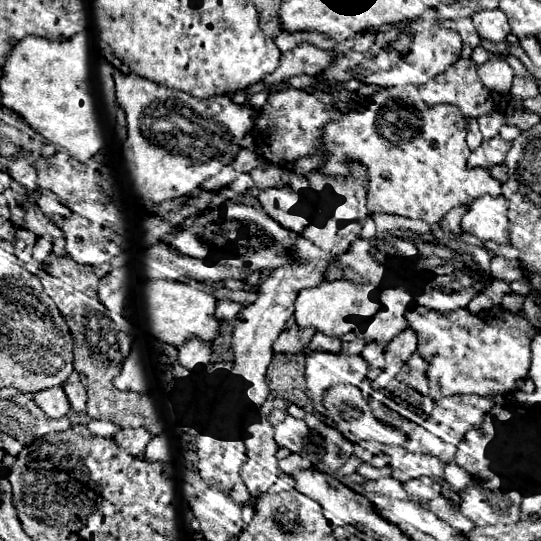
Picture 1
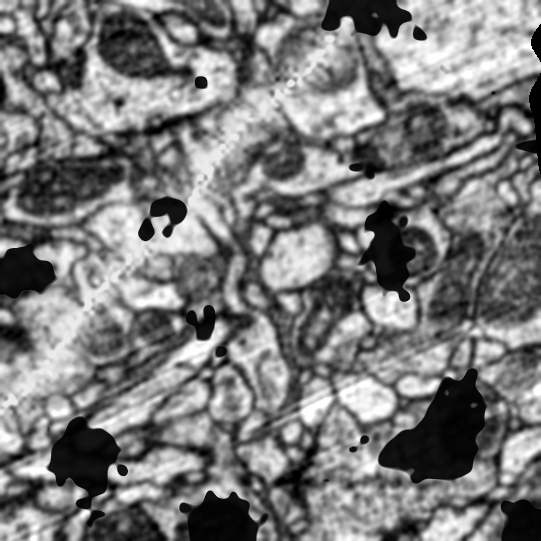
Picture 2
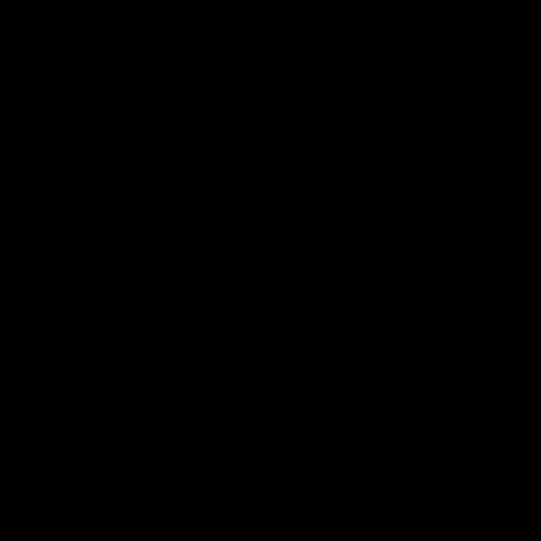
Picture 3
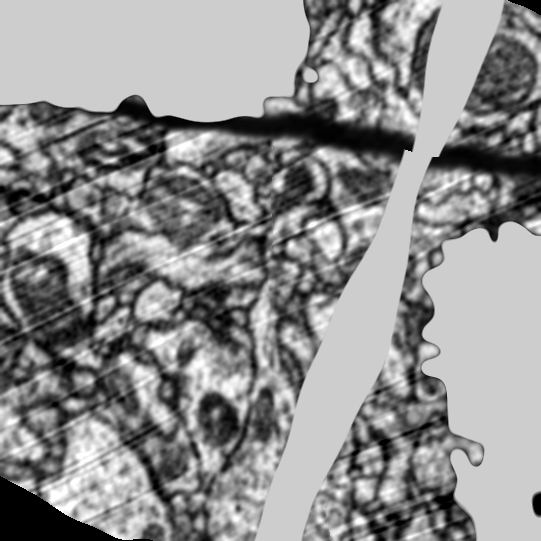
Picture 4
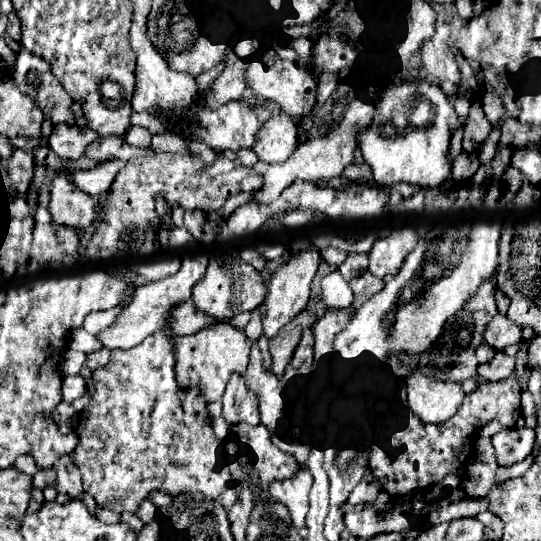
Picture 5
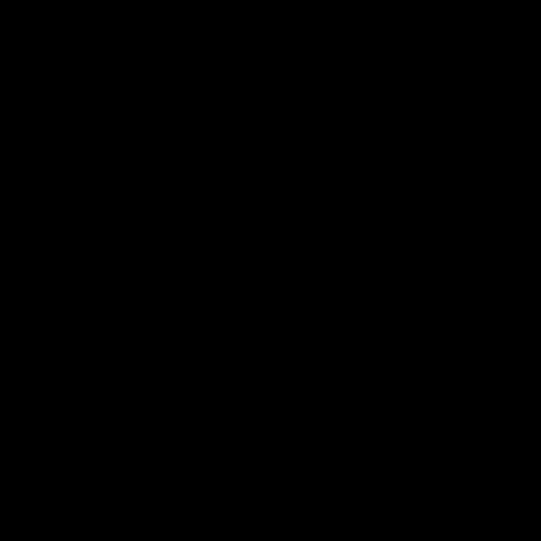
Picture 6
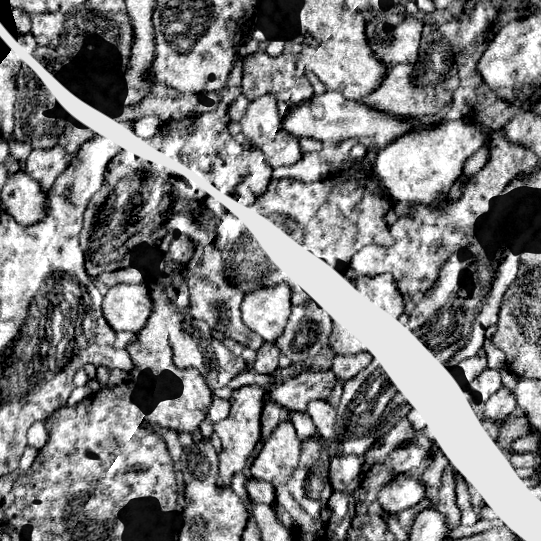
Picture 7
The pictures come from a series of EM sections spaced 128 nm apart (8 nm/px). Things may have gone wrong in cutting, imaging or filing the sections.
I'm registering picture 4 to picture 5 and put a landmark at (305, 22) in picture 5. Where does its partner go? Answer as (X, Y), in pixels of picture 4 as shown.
(69, 391)

